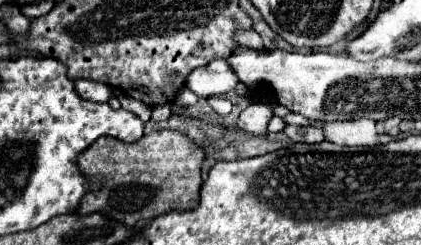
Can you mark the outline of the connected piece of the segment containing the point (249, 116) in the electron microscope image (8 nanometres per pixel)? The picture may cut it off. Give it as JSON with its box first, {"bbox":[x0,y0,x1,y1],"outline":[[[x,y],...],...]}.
{"bbox":[239,103,275,135],"outline":[[[251,103],[247,109],[243,109],[243,113],[239,115],[239,129],[253,133],[253,135],[265,135],[267,125],[273,117],[275,105],[273,103]]]}

